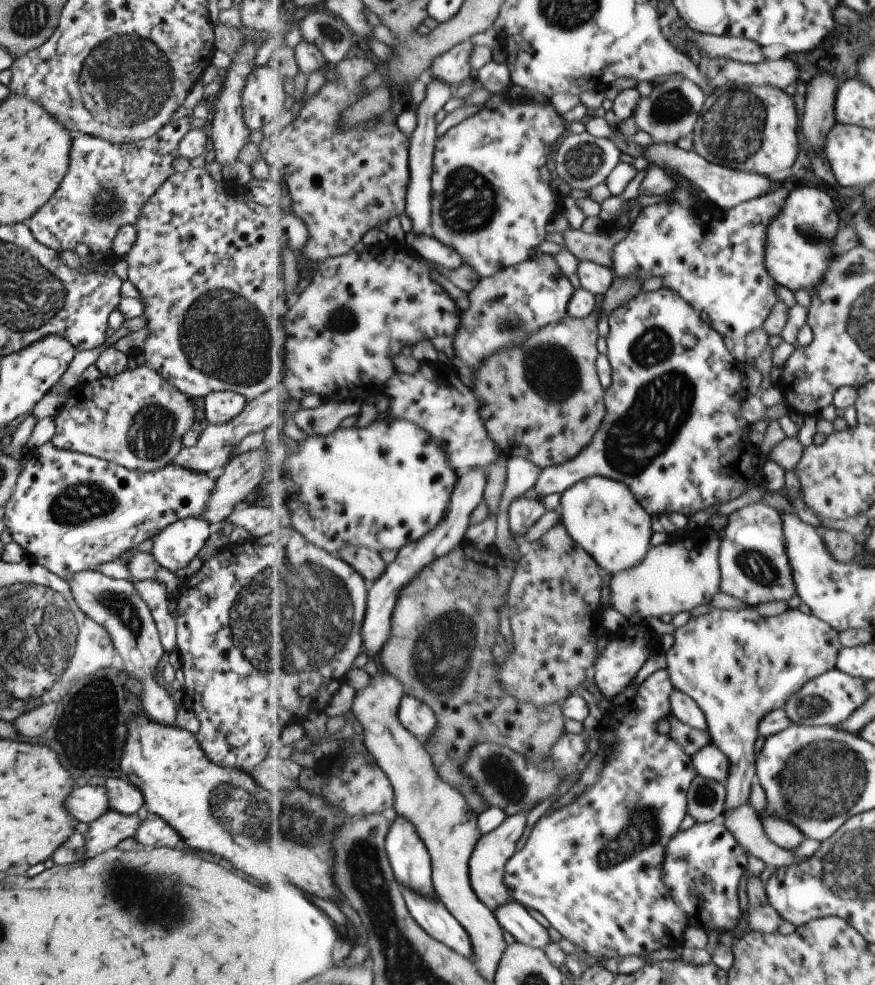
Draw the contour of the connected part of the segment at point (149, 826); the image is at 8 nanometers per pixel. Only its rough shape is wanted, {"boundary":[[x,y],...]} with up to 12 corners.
{"boundary":[[143,814],[133,838],[140,848],[177,847],[162,818]]}

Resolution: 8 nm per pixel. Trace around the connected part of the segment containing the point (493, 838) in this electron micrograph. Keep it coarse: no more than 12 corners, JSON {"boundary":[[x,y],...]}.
{"boundary":[[527,813],[481,837],[470,879],[492,911],[517,901],[506,864],[525,834]]}

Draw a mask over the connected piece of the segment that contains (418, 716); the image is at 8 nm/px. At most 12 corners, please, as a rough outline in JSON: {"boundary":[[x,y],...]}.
{"boundary":[[411,695],[402,698],[398,715],[423,742],[437,730],[436,712]]}

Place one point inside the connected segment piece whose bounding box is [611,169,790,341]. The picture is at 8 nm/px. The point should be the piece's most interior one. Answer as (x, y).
(716, 259)

